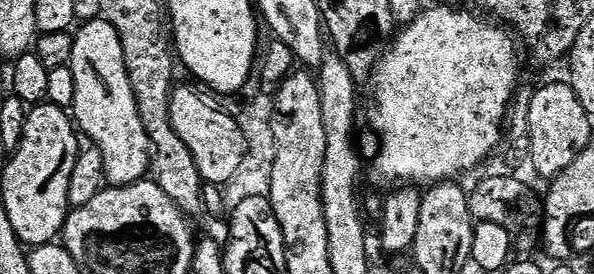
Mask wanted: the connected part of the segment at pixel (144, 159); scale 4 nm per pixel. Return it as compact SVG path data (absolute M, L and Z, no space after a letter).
M99 17L83 22L73 32L73 38L74 44L68 64L76 81L76 97L72 108L73 122L77 130L87 135L100 149L109 186L127 187L133 183L143 182L150 170L152 152L148 133L144 133L144 121L140 121L140 109L136 109L132 81L128 81L120 33L112 29L110 22Z

